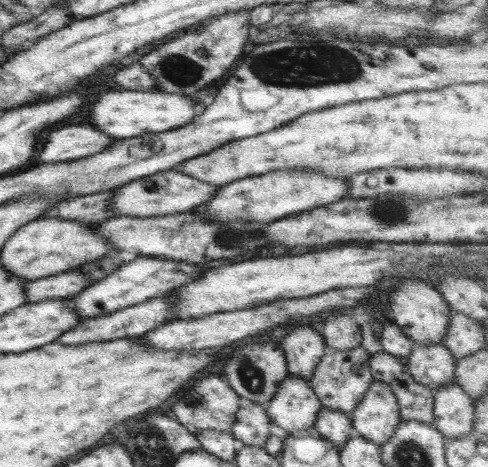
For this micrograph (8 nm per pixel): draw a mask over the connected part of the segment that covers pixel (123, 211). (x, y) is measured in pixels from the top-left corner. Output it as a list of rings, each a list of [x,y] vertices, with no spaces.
[[[170,169],[149,177],[131,180],[116,189],[115,196],[109,202],[109,209],[116,216],[159,217],[176,213],[194,211],[210,200],[218,187],[192,178],[178,169]]]

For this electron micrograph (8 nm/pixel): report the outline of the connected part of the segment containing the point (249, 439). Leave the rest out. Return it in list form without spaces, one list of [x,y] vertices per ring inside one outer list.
[[[250,402],[246,408],[238,408],[231,433],[233,437],[249,446],[265,448],[271,425],[267,411],[256,403]]]

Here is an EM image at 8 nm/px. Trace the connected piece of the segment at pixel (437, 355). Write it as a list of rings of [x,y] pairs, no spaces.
[[[416,343],[407,358],[412,379],[427,386],[433,394],[441,386],[454,381],[456,361],[450,350],[443,344],[418,345]]]

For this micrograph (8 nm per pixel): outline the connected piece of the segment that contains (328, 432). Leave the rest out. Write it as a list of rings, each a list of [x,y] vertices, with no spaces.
[[[321,408],[313,424],[322,438],[330,441],[336,448],[342,449],[354,433],[350,414]]]

